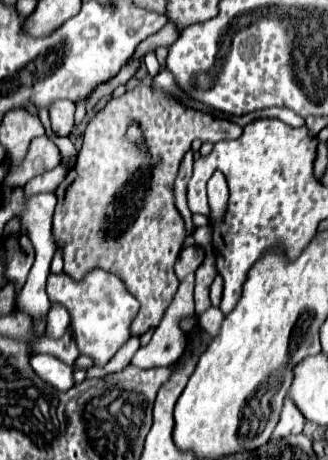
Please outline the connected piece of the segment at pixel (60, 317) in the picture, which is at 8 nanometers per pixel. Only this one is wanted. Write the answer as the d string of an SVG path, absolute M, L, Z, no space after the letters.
M51 307L49 315L47 315L45 335L59 339L67 333L67 327L69 327L69 313L65 311L65 307Z

